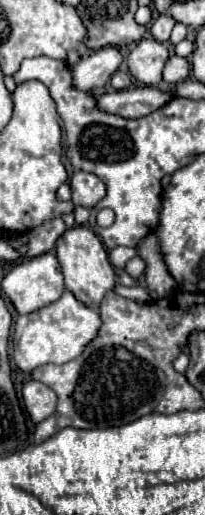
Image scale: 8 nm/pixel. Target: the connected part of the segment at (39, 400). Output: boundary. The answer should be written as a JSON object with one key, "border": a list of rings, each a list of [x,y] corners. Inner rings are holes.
{"border":[[[29,380],[23,386],[23,404],[25,404],[25,410],[29,412],[31,422],[37,424],[55,412],[57,396],[47,384]]]}

